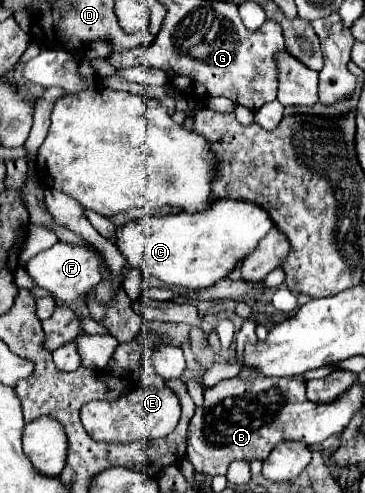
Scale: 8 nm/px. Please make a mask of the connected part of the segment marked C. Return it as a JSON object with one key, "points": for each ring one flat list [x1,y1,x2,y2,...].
{"points":[[219,199,211,209,195,215,169,213,129,221,115,229,115,247,129,267,139,269,145,279,159,279,165,285,203,289,225,279,255,249,273,227,271,217,251,201]]}

